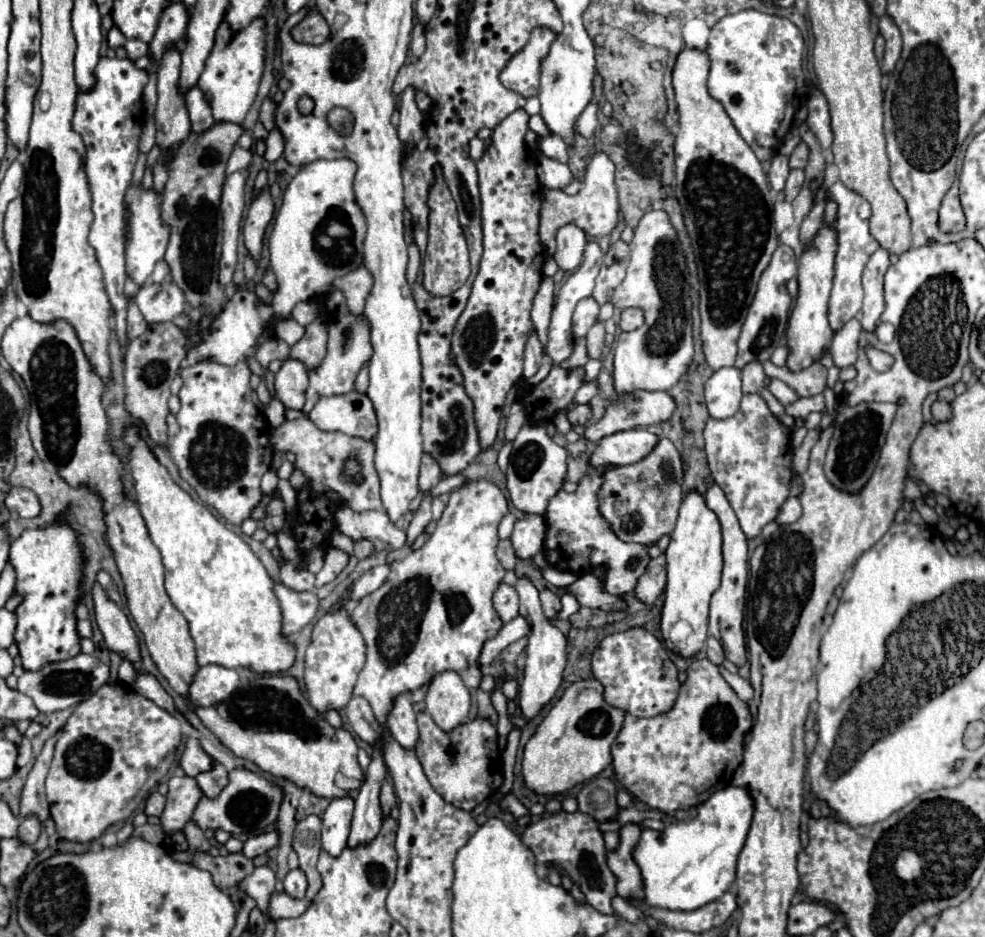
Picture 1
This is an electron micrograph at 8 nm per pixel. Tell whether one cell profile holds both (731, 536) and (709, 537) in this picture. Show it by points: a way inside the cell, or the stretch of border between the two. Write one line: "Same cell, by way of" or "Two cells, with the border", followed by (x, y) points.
Two cells, with the border (703, 495), (706, 506), (716, 514), (717, 519), (720, 521), (723, 554), (720, 587), (712, 594), (709, 605), (709, 617)

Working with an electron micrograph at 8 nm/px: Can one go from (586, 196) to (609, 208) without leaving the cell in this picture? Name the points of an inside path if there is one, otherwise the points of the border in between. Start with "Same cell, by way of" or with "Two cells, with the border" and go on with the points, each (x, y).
Same cell, by way of (597, 198)

